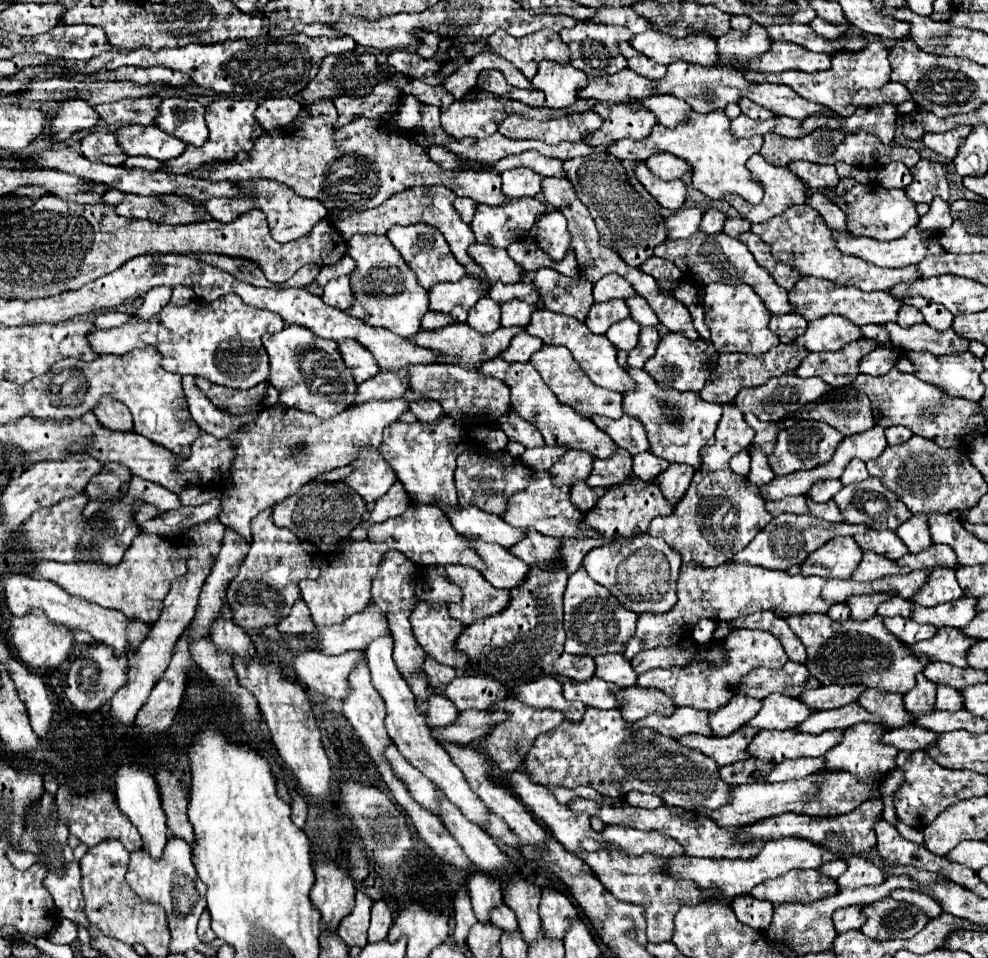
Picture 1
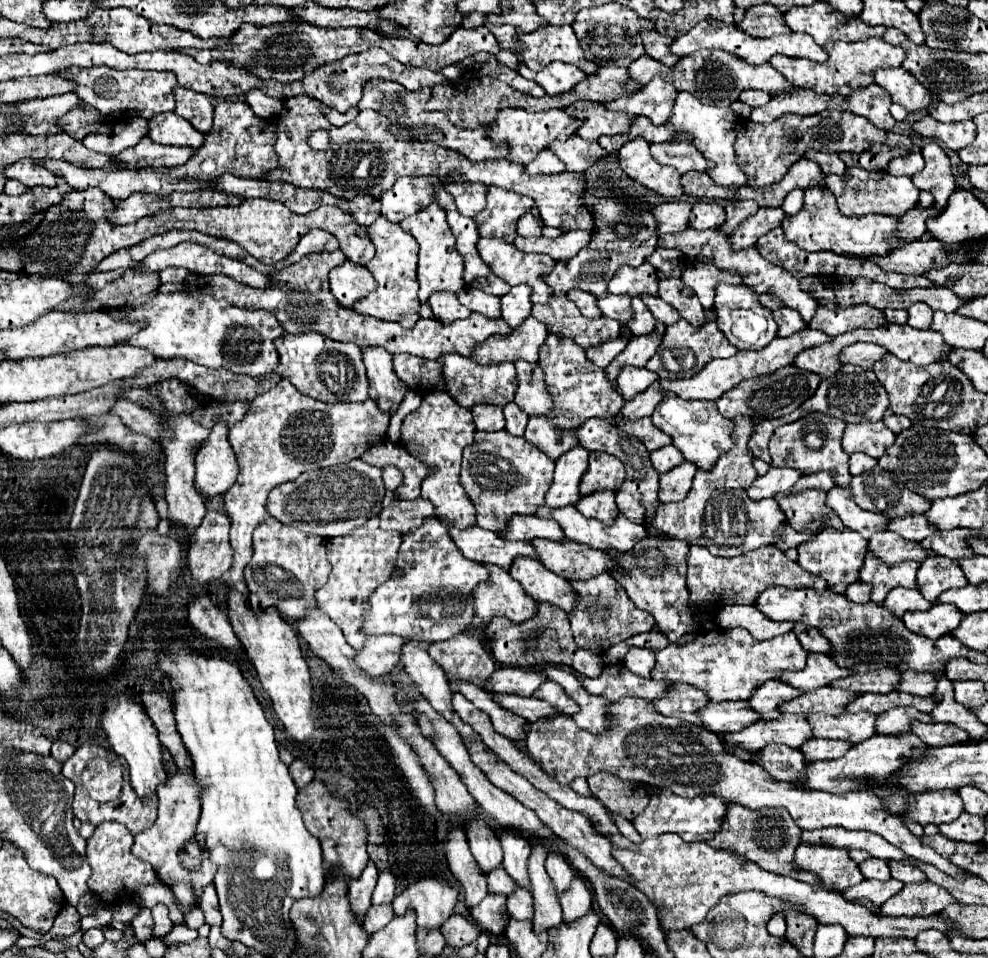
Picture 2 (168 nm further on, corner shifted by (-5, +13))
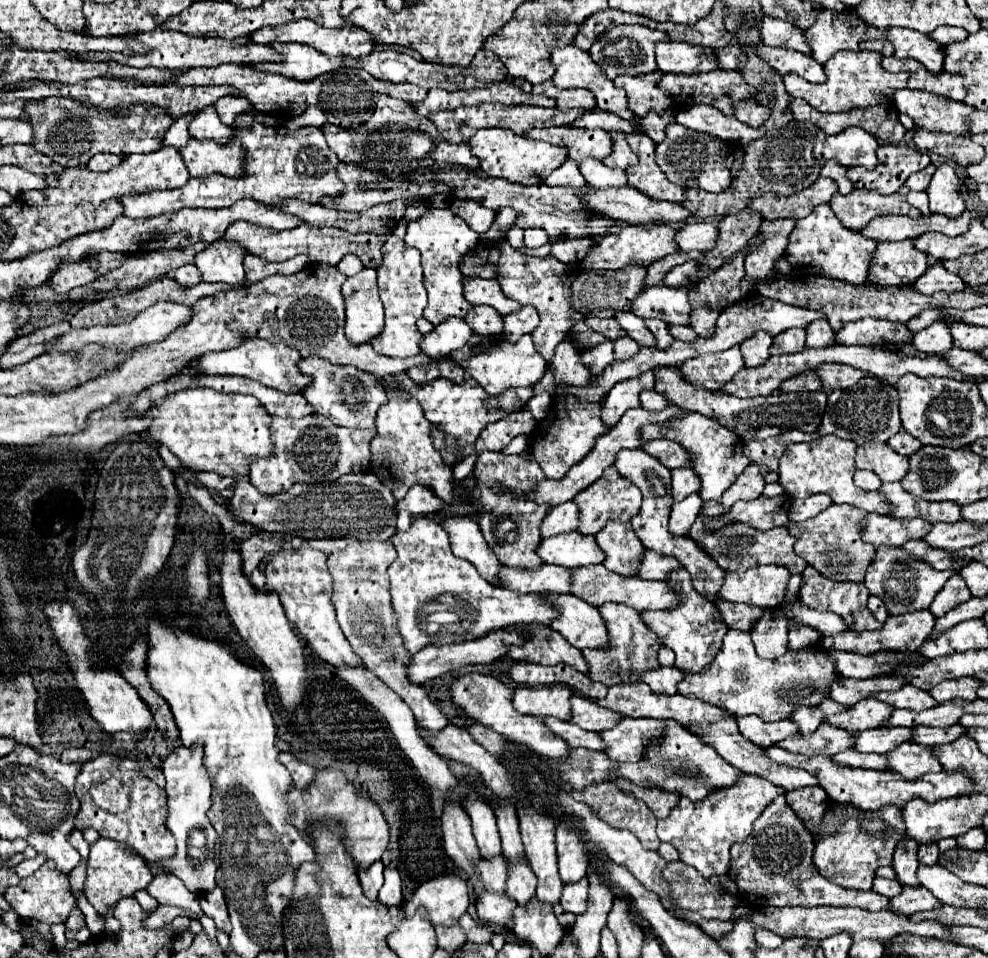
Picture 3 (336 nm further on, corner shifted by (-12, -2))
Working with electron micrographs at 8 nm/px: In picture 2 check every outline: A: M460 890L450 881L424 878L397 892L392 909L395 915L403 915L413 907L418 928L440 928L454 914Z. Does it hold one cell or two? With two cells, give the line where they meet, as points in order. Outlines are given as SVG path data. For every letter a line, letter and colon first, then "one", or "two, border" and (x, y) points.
A: one

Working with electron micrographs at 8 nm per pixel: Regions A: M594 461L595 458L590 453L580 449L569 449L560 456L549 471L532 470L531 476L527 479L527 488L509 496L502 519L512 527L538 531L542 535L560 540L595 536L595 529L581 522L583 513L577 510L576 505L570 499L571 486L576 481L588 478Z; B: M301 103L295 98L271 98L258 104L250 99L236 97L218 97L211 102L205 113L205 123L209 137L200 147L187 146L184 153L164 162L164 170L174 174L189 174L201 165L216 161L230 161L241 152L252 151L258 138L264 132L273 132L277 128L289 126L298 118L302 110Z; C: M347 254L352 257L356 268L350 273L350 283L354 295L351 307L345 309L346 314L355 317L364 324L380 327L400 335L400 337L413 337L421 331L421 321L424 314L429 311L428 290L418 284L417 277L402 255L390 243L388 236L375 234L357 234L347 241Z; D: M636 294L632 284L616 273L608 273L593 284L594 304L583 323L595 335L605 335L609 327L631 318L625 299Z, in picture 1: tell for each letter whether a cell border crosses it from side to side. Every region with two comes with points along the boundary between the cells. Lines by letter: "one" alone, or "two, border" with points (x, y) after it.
A: two, border (549, 471), (551, 478), (558, 485), (568, 484), (570, 486)
B: two, border (259, 104), (255, 109), (255, 118), (265, 131)
C: one
D: two, border (624, 300), (622, 298), (615, 298), (595, 302)

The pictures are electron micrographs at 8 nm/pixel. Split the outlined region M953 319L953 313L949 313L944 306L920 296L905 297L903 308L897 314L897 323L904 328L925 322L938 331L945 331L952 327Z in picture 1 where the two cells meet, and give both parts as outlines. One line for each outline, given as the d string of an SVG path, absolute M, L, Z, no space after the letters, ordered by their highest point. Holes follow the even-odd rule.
M920 296L905 297L903 304L913 305L913 307L919 309L920 313L924 315L925 323L938 331L945 331L953 325L953 313L949 313L948 309L944 308L944 306L932 303L928 299Z
M903 304L903 308L899 309L897 314L897 323L901 327L907 328L910 325L916 325L925 322L924 315L920 313L919 309L913 305Z

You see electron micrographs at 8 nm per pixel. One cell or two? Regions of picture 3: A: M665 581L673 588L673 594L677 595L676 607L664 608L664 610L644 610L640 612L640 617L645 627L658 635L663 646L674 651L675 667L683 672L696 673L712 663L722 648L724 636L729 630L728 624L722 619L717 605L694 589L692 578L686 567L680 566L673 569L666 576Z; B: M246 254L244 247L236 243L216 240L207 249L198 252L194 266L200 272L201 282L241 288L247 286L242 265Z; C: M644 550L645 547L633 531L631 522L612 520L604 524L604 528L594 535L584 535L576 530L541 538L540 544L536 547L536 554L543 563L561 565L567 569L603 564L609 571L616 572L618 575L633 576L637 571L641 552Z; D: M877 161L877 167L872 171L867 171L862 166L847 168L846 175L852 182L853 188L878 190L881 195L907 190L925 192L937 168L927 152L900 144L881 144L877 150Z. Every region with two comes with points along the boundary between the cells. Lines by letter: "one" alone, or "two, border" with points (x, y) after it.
A: one
B: one
C: two, border (593, 535), (592, 537), (596, 545), (603, 552), (603, 563)
D: two, border (930, 161), (923, 168), (913, 172), (904, 181), (902, 185), (904, 190)

